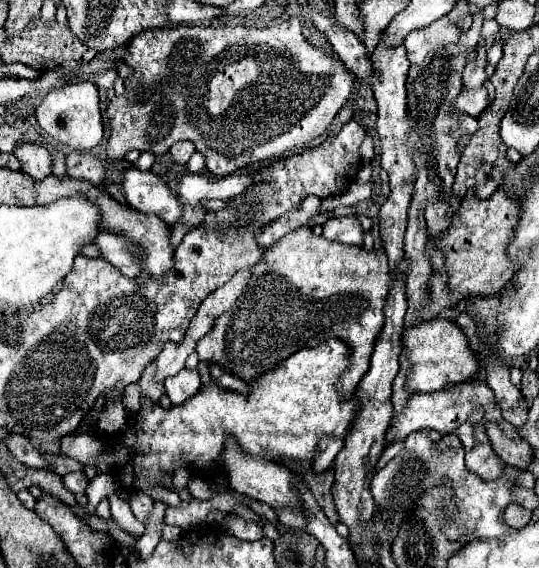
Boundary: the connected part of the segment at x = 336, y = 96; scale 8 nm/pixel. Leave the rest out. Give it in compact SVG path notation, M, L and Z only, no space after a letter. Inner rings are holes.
M298 17L264 29L148 29L130 41L124 63L132 67L132 77L128 77L124 93L108 103L110 131L116 131L116 137L112 137L106 145L108 157L112 161L124 159L124 155L132 149L162 155L178 141L192 141L196 151L206 157L206 171L214 177L228 177L234 171L258 161L282 159L286 153L312 143L330 127L340 107L348 101L356 79L342 61L320 51L302 37Z

